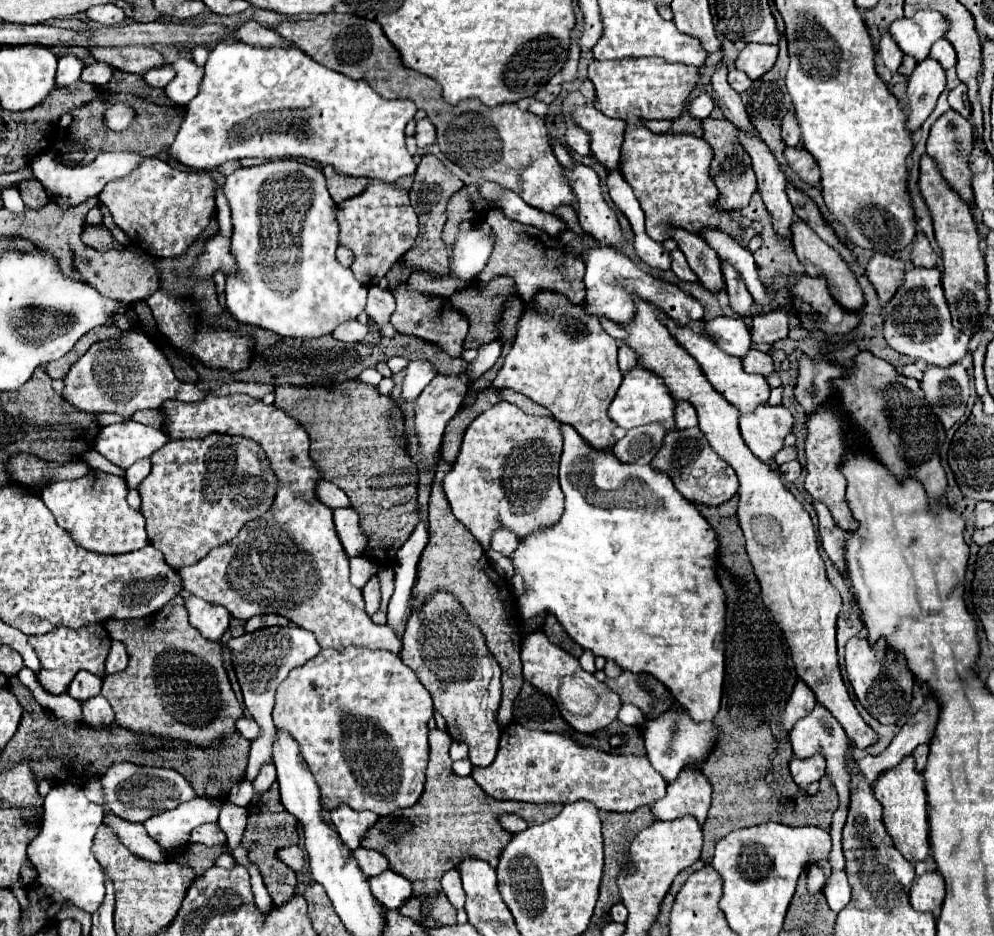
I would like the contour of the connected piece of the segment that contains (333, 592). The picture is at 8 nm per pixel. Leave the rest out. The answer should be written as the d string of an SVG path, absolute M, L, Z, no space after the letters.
M210 394L204 400L190 402L190 404L166 400L158 410L164 416L162 430L172 438L204 438L208 434L230 434L230 436L244 436L258 442L266 458L270 460L270 468L278 476L278 492L274 504L264 516L244 524L242 530L228 544L210 550L208 556L202 558L198 564L178 570L184 588L202 600L224 606L232 618L250 620L256 614L280 614L290 622L294 622L296 626L316 634L320 648L342 650L348 646L358 646L358 648L388 650L398 654L402 650L402 644L396 638L394 630L376 626L370 620L370 616L364 610L362 592L354 588L348 580L350 576L348 556L336 534L332 508L322 504L316 496L316 484L322 480L322 474L318 472L318 468L314 466L308 454L310 440L306 430L280 408L266 406L264 402L254 400L246 394L232 394L232 396Z

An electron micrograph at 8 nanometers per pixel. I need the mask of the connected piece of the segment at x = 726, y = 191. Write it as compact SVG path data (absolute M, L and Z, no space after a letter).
M706 118L704 120L704 138L710 142L710 146L714 148L714 164L710 174L716 180L716 186L720 188L720 206L726 210L742 210L748 206L752 194L756 192L756 176L752 170L752 160L746 154L744 146L740 144L738 138L738 128L734 124L730 124L728 120L712 120Z

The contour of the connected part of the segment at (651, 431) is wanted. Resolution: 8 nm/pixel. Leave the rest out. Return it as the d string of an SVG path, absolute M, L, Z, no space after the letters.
M648 424L628 430L628 434L616 442L612 454L622 464L650 464L662 446L666 430L660 424Z

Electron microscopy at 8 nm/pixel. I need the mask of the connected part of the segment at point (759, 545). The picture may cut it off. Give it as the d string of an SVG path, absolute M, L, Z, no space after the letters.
M636 300L636 308L638 312L634 324L622 328L628 332L626 344L638 354L638 364L656 372L676 400L694 404L700 430L716 454L734 468L740 480L738 520L746 536L746 552L760 582L762 600L772 612L774 622L784 632L798 676L812 688L818 704L822 704L840 722L854 748L866 750L878 742L878 734L858 714L840 676L836 654L836 618L842 608L842 600L826 578L810 514L786 488L778 472L758 460L744 444L738 428L740 412L714 390L700 364L668 332L662 316L642 300Z

